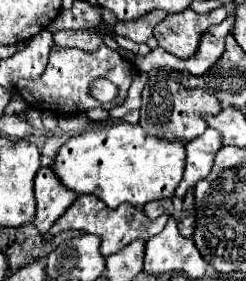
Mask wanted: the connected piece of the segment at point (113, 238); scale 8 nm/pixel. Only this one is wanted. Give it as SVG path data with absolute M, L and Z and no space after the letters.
M83 195L83 197L75 199L75 203L59 217L59 221L55 221L55 225L45 235L49 235L49 239L51 239L55 233L67 231L67 229L79 229L79 231L93 233L101 239L101 253L107 257L107 255L121 251L125 245L129 245L135 239L147 241L149 237L161 233L167 219L169 219L169 215L161 215L161 217L157 217L157 221L151 221L143 213L143 209L135 207L135 205L119 205L119 209L107 209L107 205L103 205L103 201L99 201L97 197Z

